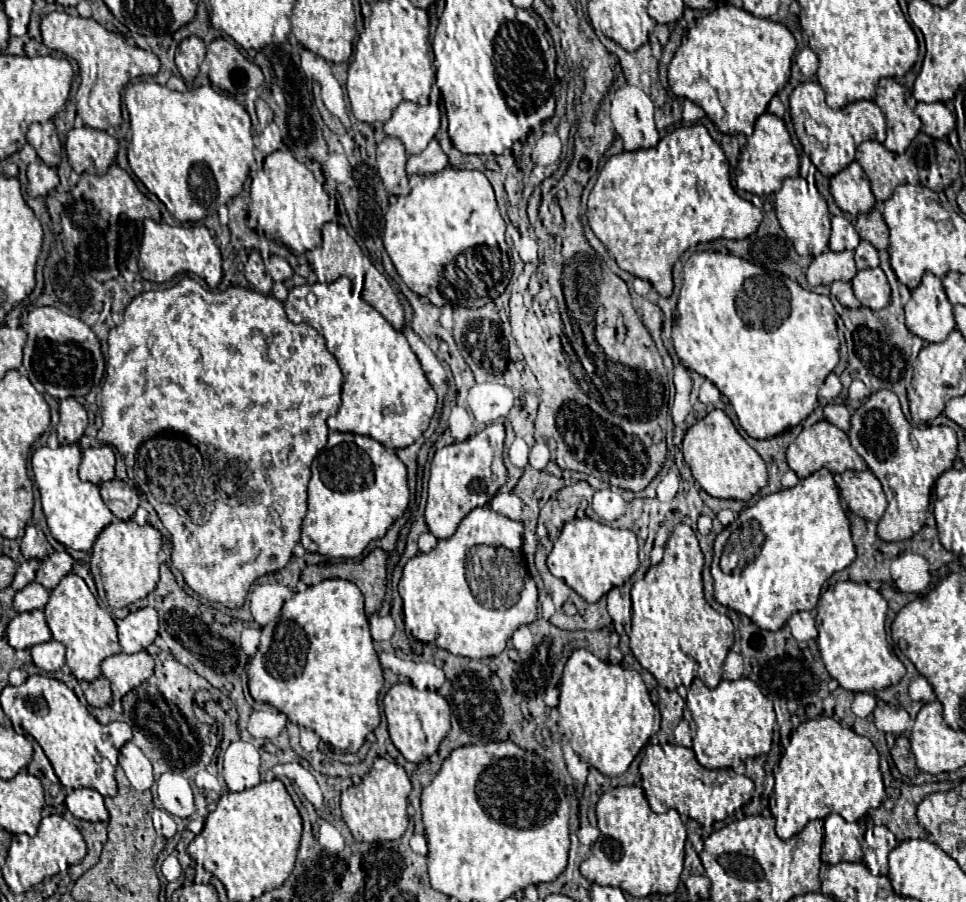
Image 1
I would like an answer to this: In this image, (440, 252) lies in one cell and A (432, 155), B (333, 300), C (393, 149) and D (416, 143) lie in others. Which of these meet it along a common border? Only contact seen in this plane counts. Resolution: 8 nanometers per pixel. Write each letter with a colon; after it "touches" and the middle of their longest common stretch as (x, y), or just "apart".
A: touches (430, 173)
B: apart
C: touches (406, 193)
D: apart

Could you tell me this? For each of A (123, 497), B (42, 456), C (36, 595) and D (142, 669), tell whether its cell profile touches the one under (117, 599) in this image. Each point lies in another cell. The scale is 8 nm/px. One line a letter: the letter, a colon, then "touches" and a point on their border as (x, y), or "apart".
A: touches (123, 519)
B: touches (99, 533)
C: apart
D: apart

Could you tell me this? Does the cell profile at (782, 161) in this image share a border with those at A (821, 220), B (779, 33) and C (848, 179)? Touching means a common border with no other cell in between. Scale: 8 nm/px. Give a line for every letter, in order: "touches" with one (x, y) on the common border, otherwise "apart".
A: touches (783, 180)
B: touches (755, 122)
C: apart

